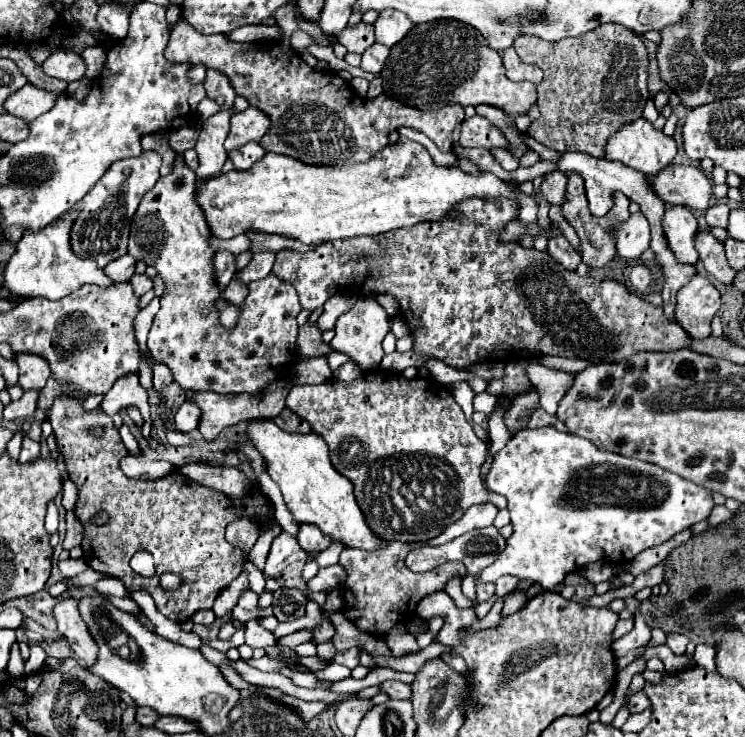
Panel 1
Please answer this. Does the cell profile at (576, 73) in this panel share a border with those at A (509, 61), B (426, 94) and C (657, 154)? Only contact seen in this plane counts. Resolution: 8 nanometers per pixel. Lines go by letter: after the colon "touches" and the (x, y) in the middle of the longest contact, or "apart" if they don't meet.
A: touches (529, 63)
B: touches (536, 93)
C: touches (615, 131)

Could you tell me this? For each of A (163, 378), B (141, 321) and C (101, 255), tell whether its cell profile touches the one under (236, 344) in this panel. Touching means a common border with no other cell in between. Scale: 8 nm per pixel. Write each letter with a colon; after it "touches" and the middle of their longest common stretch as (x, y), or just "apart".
A: touches (166, 365)
B: touches (151, 324)
C: touches (135, 211)

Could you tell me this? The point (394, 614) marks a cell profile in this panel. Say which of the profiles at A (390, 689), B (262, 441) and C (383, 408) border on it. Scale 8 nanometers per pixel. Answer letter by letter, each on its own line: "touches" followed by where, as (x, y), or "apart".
A: apart
B: touches (364, 549)
C: touches (403, 541)

